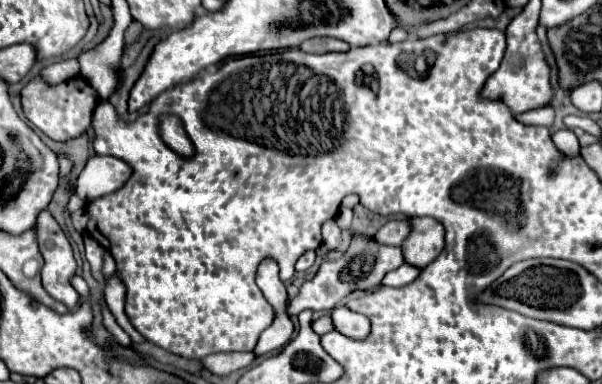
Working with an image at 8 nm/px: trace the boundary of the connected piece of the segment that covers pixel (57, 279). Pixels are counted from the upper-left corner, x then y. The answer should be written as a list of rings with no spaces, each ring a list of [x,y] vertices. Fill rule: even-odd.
[[[42,211],[38,215],[36,229],[40,253],[44,257],[42,285],[54,299],[62,301],[68,309],[72,309],[78,301],[78,293],[70,285],[70,277],[76,273],[76,259],[72,255],[72,247],[50,211]]]

